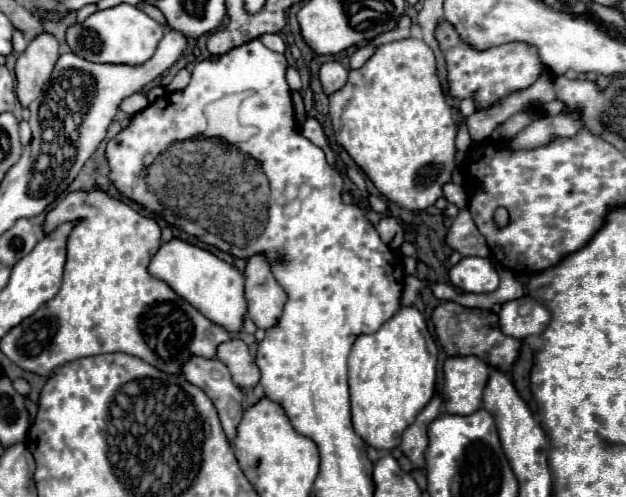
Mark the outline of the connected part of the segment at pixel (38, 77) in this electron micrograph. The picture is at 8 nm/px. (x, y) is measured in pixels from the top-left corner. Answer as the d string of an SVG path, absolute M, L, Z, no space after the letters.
M40 33L16 61L16 95L22 107L28 107L40 93L54 63L58 61L58 41L50 33Z

